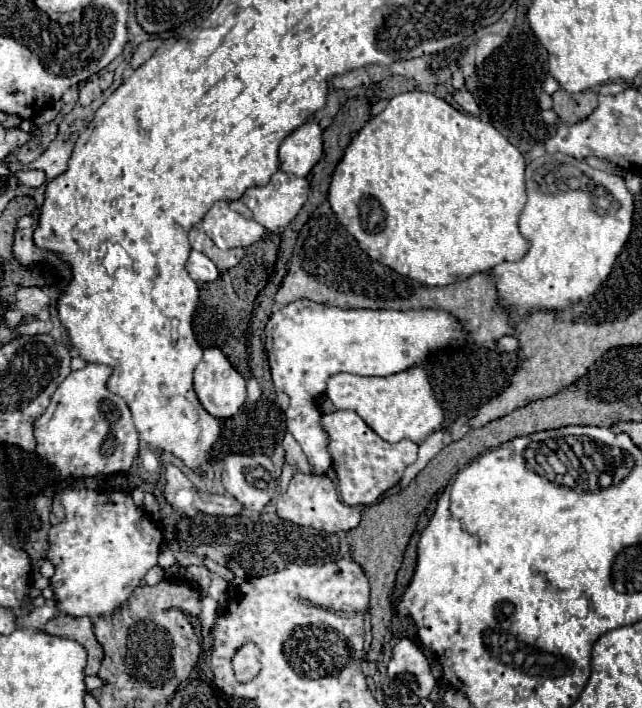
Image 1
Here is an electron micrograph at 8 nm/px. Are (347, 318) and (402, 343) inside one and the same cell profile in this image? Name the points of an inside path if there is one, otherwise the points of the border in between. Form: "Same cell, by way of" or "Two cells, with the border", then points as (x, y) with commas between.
Same cell, by way of (358, 318)

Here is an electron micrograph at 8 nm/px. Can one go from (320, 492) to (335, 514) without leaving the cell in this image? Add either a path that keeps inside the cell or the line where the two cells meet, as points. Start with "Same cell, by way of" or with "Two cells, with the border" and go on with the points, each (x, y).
Same cell, by way of (321, 506)

